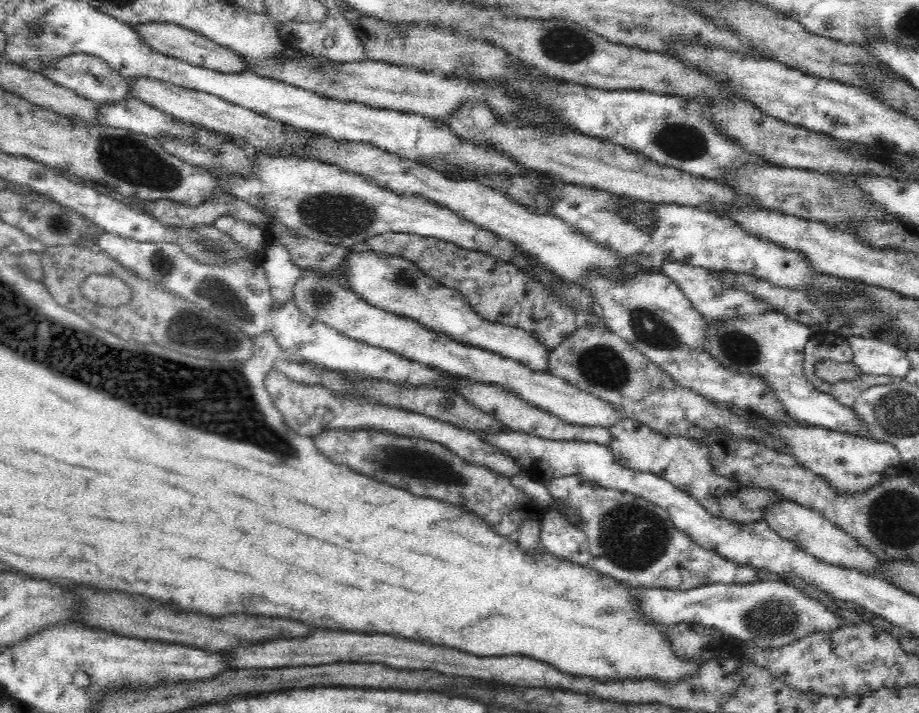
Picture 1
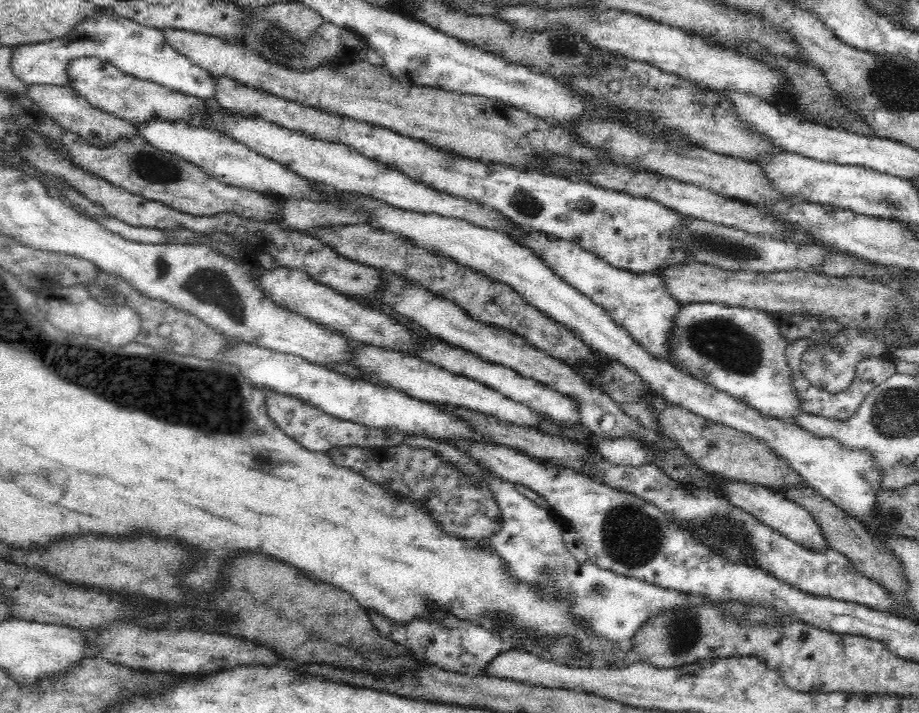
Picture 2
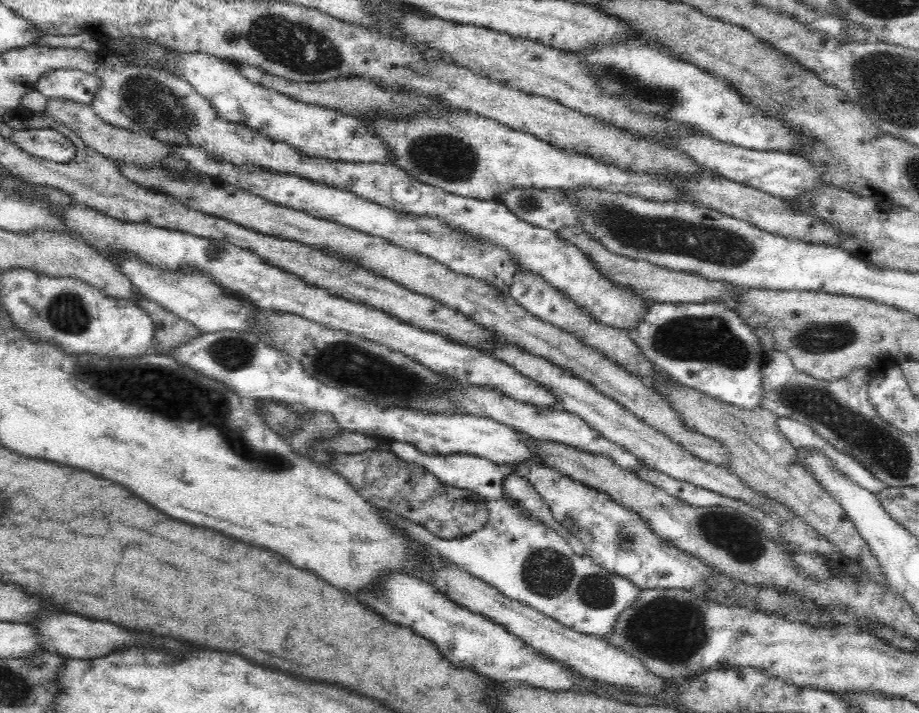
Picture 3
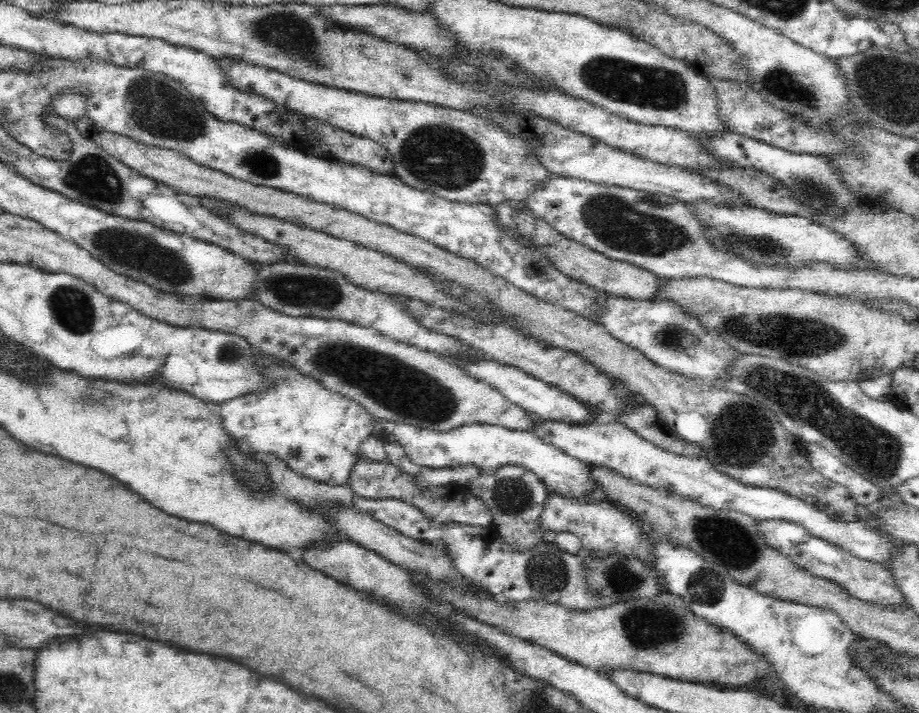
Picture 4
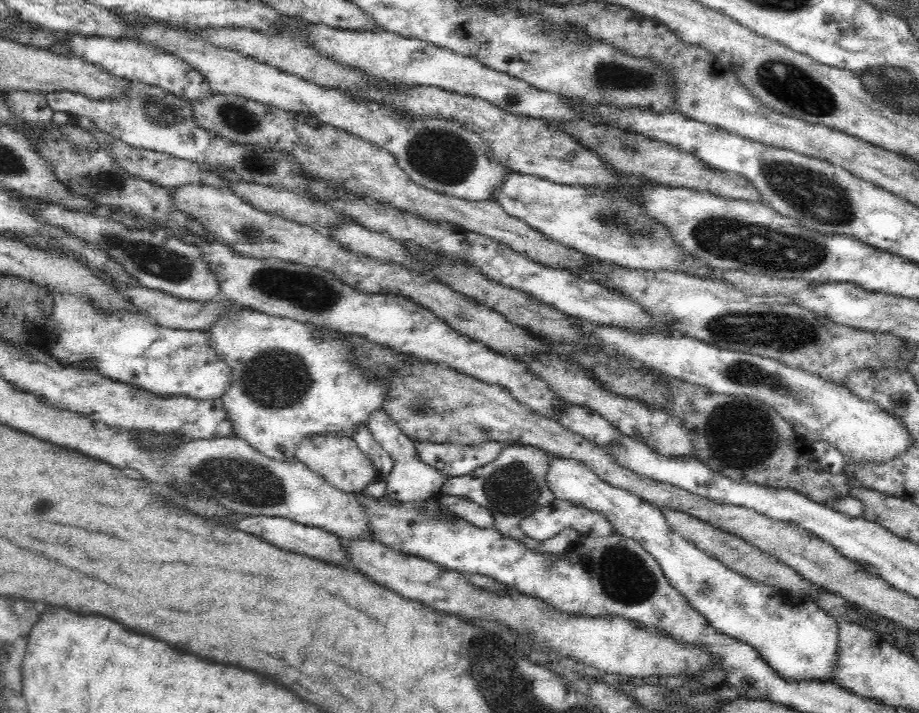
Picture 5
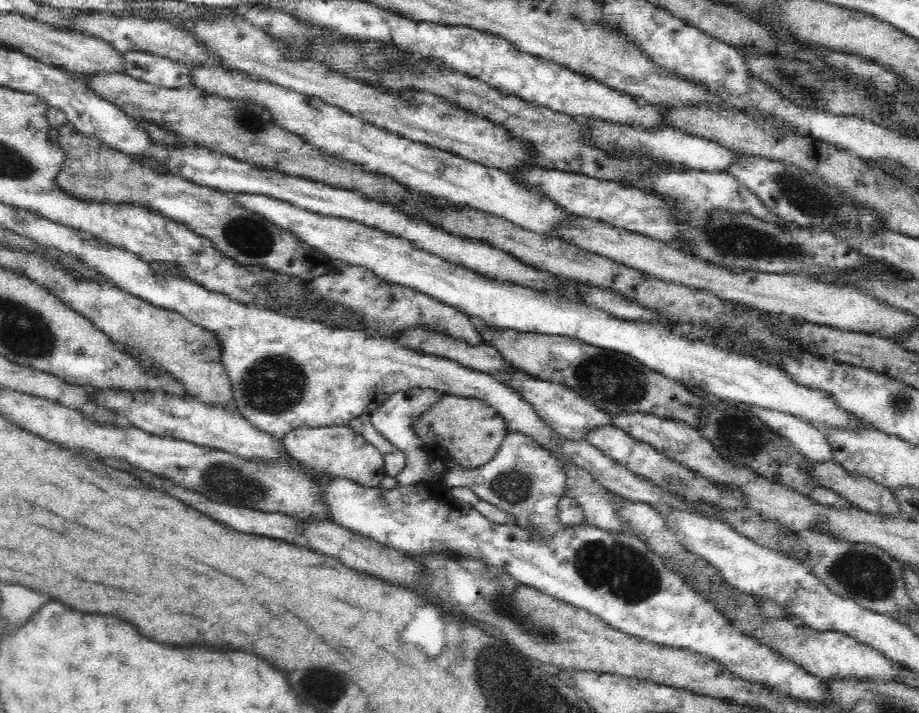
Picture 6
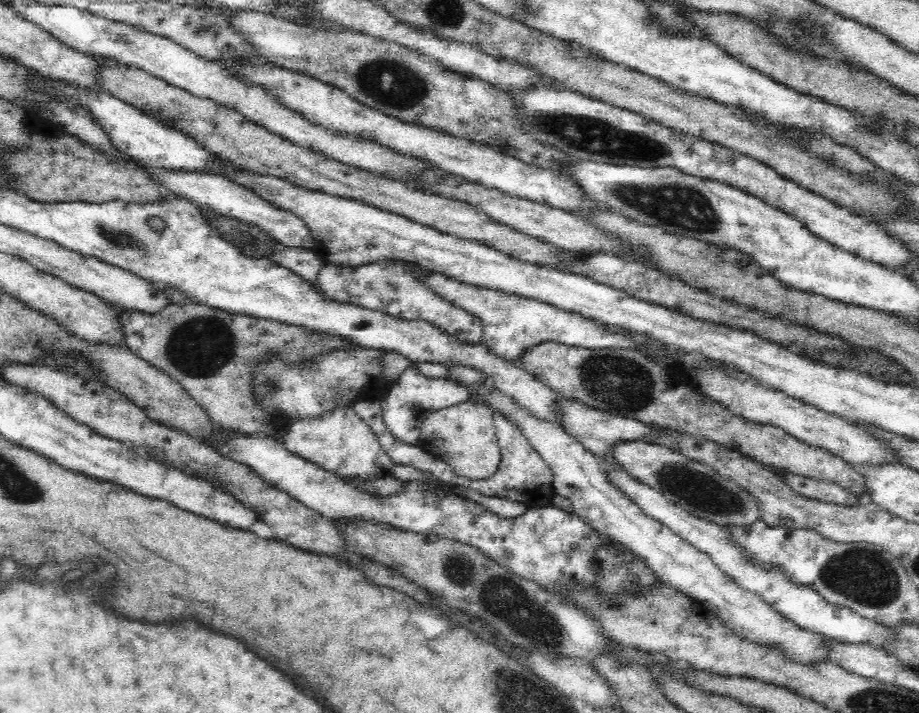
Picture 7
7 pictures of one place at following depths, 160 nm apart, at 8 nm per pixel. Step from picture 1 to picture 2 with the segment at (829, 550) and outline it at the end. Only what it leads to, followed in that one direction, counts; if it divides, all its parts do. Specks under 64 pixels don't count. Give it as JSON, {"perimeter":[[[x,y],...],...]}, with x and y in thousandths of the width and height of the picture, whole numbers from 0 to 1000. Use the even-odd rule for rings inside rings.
{"perimeter":[[[767,662],[766,672],[770,673],[774,682],[777,683],[777,687],[800,711],[815,718],[820,727],[828,731],[829,735],[837,736],[838,741],[851,748],[851,752],[862,757],[866,764],[872,764],[874,769],[881,771],[903,770],[891,735],[884,727],[881,718],[874,710],[853,698],[851,693],[822,679],[812,679],[807,675],[789,675],[782,668],[775,668]]]}

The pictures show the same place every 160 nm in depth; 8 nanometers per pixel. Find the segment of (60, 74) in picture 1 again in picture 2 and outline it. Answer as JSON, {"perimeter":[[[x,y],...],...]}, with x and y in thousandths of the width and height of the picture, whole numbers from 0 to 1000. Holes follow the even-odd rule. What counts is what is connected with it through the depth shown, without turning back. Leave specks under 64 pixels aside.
{"perimeter":[[[86,80],[74,93],[75,118],[85,132],[109,156],[145,174],[165,171],[166,167],[181,167],[186,173],[200,171],[208,177],[231,181],[231,144],[219,136],[192,129],[186,123],[137,105],[116,86],[106,80]]]}

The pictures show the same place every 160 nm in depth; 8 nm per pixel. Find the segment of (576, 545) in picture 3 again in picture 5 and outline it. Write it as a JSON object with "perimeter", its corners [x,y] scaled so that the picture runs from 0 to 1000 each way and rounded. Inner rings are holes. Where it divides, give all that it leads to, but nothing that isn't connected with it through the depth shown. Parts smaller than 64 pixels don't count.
{"perimeter":[[[559,623],[551,627],[539,648],[520,656],[506,668],[485,672],[481,680],[480,691],[507,697],[507,700],[532,714],[538,725],[538,741],[542,742],[547,752],[566,759],[572,769],[583,774],[616,774],[616,770],[629,757],[629,745],[614,742],[608,746],[608,752],[585,760],[570,749],[565,736],[569,727],[579,724],[587,712],[598,707],[604,700],[592,673],[596,656],[592,633],[579,626],[564,627],[563,623]]]}

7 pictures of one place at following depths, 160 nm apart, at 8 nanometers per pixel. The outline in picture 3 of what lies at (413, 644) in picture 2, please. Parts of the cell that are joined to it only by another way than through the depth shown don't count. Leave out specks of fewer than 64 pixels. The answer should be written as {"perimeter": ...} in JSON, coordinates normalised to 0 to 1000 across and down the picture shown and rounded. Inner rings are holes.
{"perimeter":[[[427,804],[416,816],[413,833],[394,830],[390,833],[390,842],[394,842],[394,847],[403,850],[424,872],[450,881],[455,892],[462,893],[474,905],[481,920],[485,920],[492,931],[498,931],[503,937],[506,934],[529,955],[568,958],[595,969],[627,969],[630,973],[645,969],[644,957],[638,955],[632,945],[584,916],[571,899],[551,885],[545,875],[483,839],[479,829],[472,829],[464,811]]]}

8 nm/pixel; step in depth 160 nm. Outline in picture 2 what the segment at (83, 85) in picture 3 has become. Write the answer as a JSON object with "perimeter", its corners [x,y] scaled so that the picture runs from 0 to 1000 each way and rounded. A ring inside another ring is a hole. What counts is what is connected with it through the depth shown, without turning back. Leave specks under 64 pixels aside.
{"perimeter":[[[107,20],[104,25],[91,27],[78,43],[65,53],[13,66],[12,101],[26,118],[75,118],[74,93],[86,80],[106,80],[116,86],[137,105],[160,112],[192,129],[219,136],[220,140],[234,137],[234,112],[231,104],[208,90],[203,79],[185,66],[178,46],[123,20]]]}

